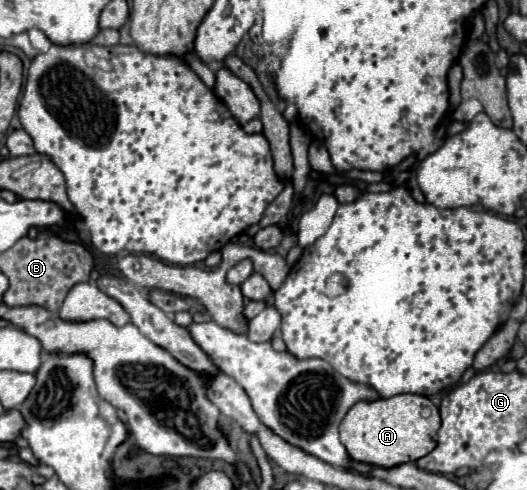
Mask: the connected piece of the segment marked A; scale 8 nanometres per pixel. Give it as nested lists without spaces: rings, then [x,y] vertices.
[[[398,394],[376,402],[358,402],[340,424],[340,440],[348,454],[358,462],[392,468],[408,460],[418,460],[436,446],[434,436],[440,428],[438,408],[424,396]]]

